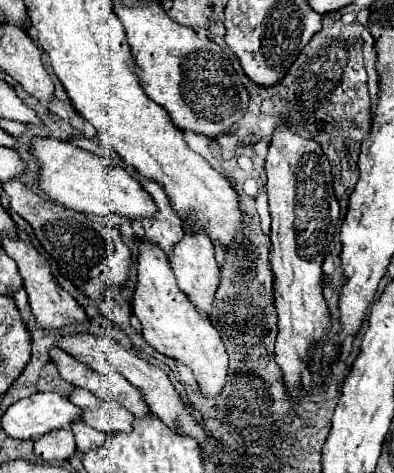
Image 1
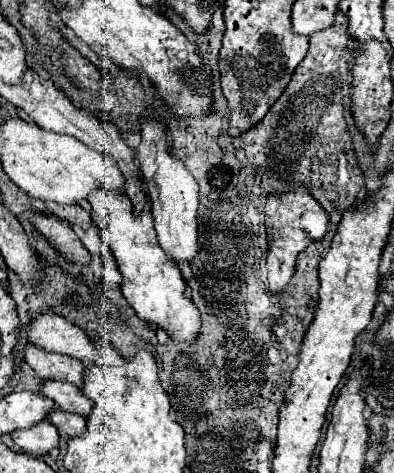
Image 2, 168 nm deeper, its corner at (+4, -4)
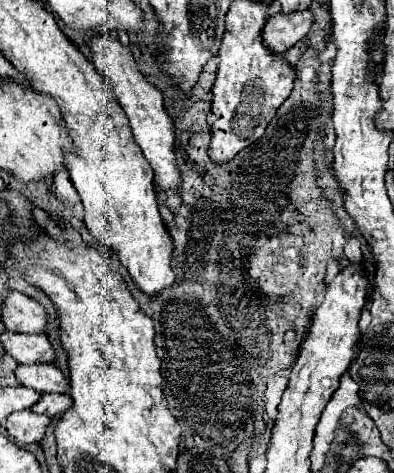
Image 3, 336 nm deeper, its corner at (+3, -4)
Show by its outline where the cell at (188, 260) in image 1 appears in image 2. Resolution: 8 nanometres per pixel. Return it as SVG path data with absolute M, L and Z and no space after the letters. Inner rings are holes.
M147 119L141 127L141 145L135 149L137 159L141 163L141 173L145 175L145 181L149 183L149 199L155 219L155 231L161 249L167 253L169 259L173 259L177 265L181 261L191 263L201 247L199 247L199 225L197 225L197 181L193 175L185 169L181 161L171 159L169 155L169 137L165 133L165 121L153 121Z

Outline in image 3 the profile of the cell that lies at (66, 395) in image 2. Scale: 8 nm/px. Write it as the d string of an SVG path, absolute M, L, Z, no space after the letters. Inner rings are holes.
M52 363L18 365L14 373L22 385L32 387L38 393L68 393L70 389L62 371Z

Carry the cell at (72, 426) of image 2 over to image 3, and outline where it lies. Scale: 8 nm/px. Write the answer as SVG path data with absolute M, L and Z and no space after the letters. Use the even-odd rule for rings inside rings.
M42 393L40 401L34 403L32 411L34 413L62 413L68 411L68 407L72 405L70 395L60 395L60 393Z

